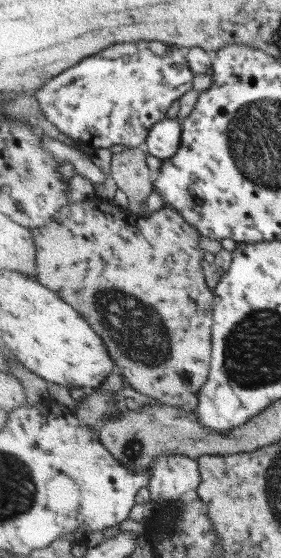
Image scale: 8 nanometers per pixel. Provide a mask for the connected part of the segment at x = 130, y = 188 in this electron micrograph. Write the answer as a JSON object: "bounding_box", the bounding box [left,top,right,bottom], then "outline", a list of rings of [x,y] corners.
{"bounding_box":[110,148,156,215],"outline":[[[127,148],[113,154],[110,169],[116,185],[128,197],[129,209],[143,215],[143,204],[156,189],[145,151]]]}

